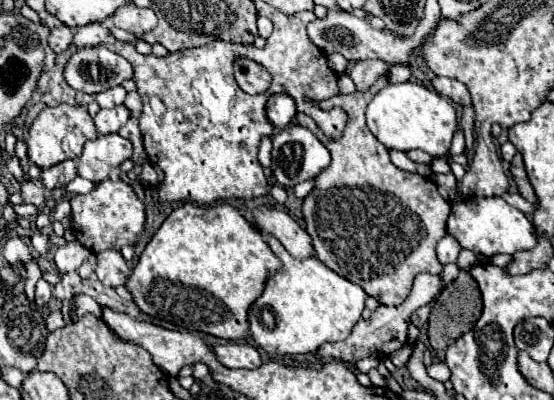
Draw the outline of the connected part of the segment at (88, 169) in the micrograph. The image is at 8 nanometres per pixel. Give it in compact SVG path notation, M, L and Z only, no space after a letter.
M118 133L100 135L94 141L84 143L84 151L78 157L78 175L100 183L108 177L110 169L122 165L132 157L132 143Z

